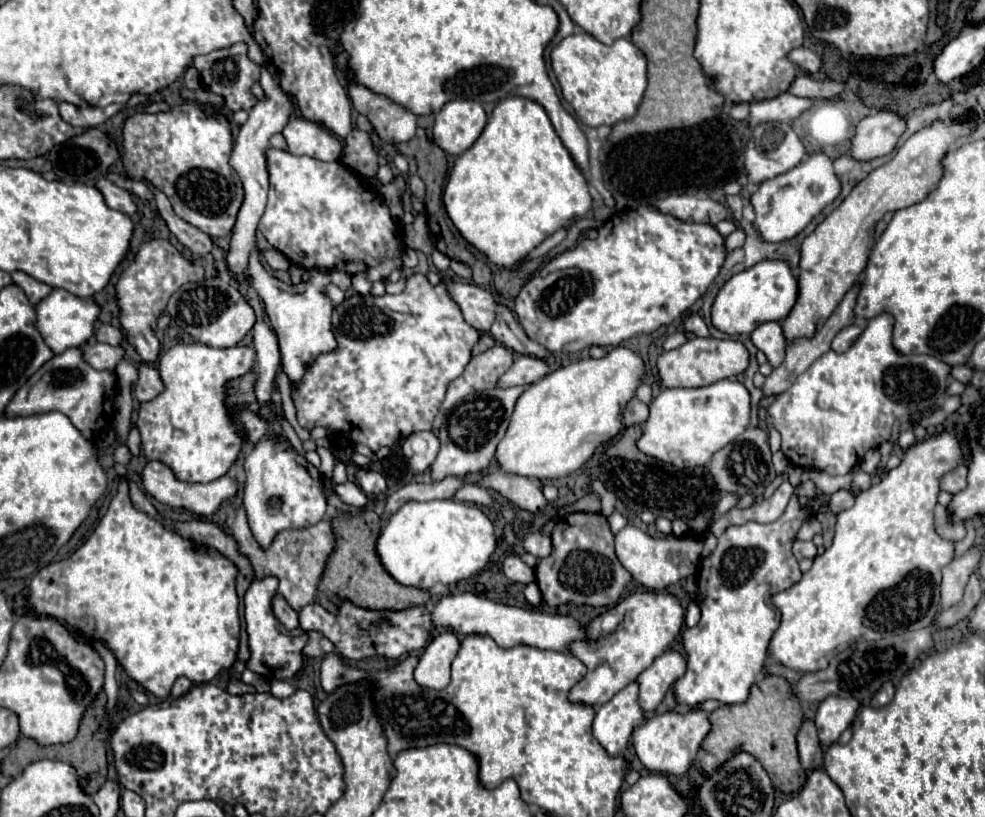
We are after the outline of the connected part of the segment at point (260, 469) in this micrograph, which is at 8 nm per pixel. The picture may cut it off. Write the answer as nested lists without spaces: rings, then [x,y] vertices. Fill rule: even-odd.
[[[274,436],[264,438],[254,452],[244,458],[246,482],[242,502],[250,518],[250,530],[262,550],[270,548],[280,530],[300,530],[316,524],[326,516],[326,498],[322,492],[322,478],[312,464],[298,452],[290,452],[284,442]]]

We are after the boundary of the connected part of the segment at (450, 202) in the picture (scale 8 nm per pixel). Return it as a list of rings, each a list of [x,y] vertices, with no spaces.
[[[508,96],[504,98],[502,102],[496,104],[492,116],[488,118],[488,124],[484,128],[484,132],[480,134],[480,138],[464,152],[456,158],[452,170],[450,170],[450,176],[448,176],[448,182],[446,182],[446,188],[444,188],[444,206],[446,206],[446,212],[452,220],[452,224],[458,228],[458,232],[462,234],[462,238],[472,244],[476,250],[480,250],[490,264],[496,264],[496,266],[502,266],[502,268],[512,268],[516,262],[520,262],[528,252],[532,252],[538,244],[542,244],[548,236],[552,236],[556,230],[572,224],[576,218],[584,218],[592,206],[592,198],[590,198],[590,192],[588,192],[588,180],[584,178],[584,174],[576,168],[572,156],[568,154],[568,150],[564,148],[564,144],[560,142],[558,134],[554,132],[552,124],[550,124],[550,118],[548,114],[544,112],[544,108],[532,100],[526,100],[526,98],[520,98],[520,96]]]

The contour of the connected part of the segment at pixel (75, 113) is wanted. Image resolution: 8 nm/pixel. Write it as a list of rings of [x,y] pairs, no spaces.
[[[62,102],[60,104],[60,116],[62,116],[64,122],[72,124],[74,128],[96,128],[104,120],[108,120],[110,116],[114,116],[120,108],[122,108],[120,104],[110,104],[106,108],[94,108],[94,106],[76,108],[74,104]]]

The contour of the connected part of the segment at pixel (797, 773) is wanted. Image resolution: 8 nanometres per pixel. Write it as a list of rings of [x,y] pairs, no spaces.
[[[762,676],[752,686],[746,702],[720,706],[710,712],[708,720],[712,730],[702,742],[698,764],[704,774],[712,776],[724,762],[728,762],[728,758],[744,750],[762,764],[776,788],[780,788],[784,794],[796,794],[806,782],[806,772],[800,766],[796,750],[796,734],[802,726],[802,718],[802,706],[792,694],[792,686],[780,676]]]

